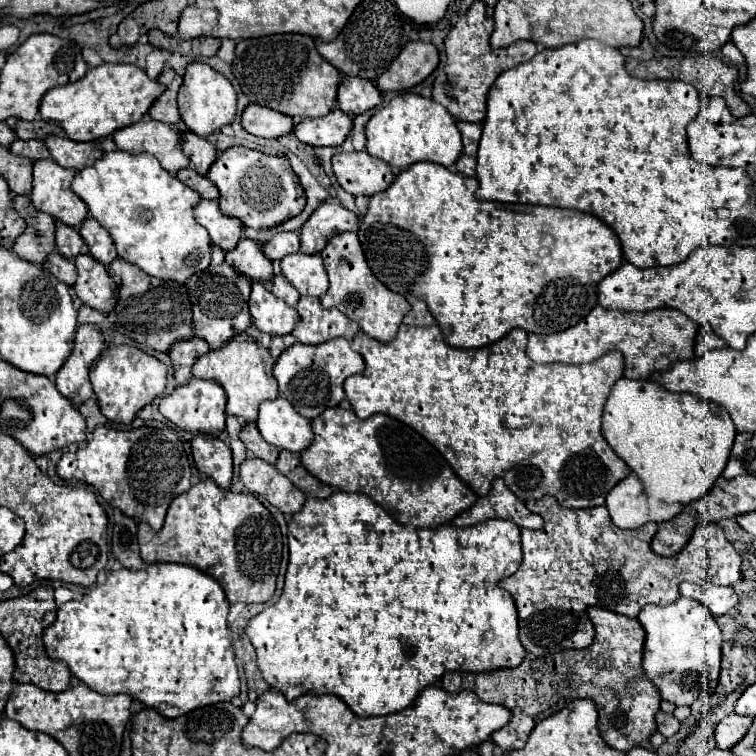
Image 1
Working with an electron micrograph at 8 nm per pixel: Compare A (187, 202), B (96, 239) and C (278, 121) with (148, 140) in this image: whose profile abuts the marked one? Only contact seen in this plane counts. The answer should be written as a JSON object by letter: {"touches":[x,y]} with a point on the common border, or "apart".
{"A":{"touches":[151,155]},"B":"apart","C":"apart"}

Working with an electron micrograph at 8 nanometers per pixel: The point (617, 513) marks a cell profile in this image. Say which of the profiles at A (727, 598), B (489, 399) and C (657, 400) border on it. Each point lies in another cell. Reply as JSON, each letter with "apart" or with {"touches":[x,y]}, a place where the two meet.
{"A":"apart","B":{"touches":[613,487]},"C":{"touches":[653,496]}}

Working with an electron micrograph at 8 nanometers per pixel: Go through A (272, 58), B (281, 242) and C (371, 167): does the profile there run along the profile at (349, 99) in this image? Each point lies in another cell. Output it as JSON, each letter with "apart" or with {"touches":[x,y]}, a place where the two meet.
{"A":{"touches":[336,91]},"B":"apart","C":"apart"}

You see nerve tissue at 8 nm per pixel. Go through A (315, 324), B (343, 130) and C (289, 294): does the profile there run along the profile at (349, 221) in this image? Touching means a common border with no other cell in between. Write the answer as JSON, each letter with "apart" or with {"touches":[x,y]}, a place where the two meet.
{"A":"apart","B":"apart","C":"apart"}

